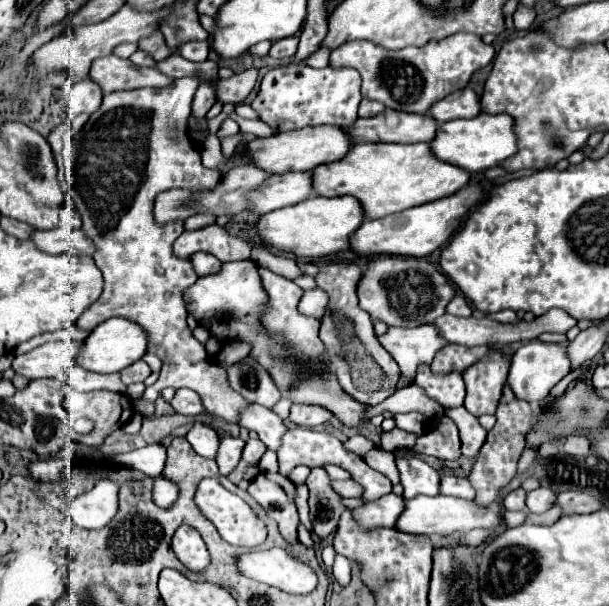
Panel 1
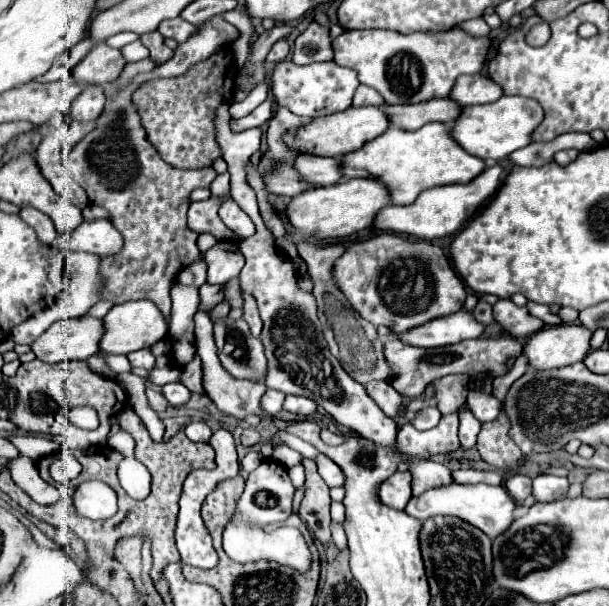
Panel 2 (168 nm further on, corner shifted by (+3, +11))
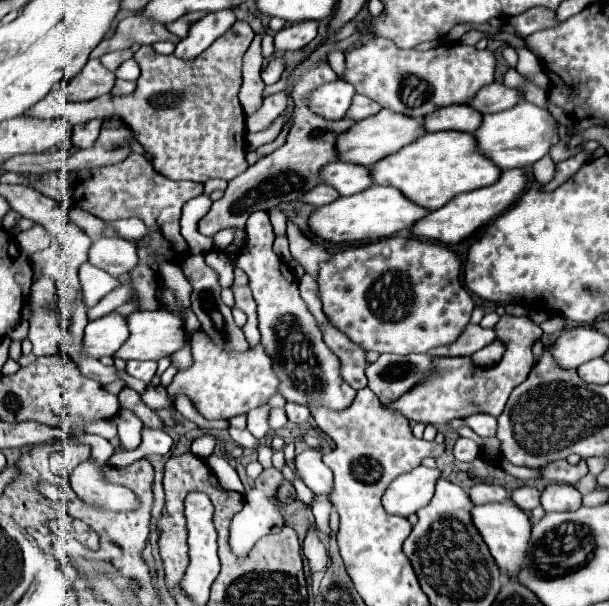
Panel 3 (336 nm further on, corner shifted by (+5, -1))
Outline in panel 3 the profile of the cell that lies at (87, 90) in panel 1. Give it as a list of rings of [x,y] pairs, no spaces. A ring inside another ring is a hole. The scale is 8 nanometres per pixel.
[[[91,120],[85,124],[77,124],[73,128],[73,144],[75,148],[91,148],[99,136],[101,120]]]

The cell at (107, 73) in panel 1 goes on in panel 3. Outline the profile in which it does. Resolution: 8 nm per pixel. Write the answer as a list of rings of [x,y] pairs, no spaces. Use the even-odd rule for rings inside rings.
[[[89,60],[85,68],[65,84],[71,102],[85,102],[109,94],[115,84],[115,74],[109,72],[101,60]]]

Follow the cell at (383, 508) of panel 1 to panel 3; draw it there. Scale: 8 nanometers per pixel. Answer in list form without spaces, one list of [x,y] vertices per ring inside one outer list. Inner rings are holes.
[[[417,466],[407,474],[401,474],[391,482],[383,494],[383,506],[389,514],[409,516],[427,506],[433,498],[435,484],[441,478],[441,470]]]

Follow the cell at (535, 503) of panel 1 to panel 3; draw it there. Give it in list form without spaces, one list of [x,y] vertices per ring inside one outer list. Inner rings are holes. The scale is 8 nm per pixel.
[[[549,484],[541,494],[545,512],[569,512],[581,508],[581,494],[571,484]]]

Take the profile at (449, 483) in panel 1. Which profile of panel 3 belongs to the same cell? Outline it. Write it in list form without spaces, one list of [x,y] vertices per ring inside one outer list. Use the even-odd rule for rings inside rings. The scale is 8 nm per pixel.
[[[477,484],[469,490],[469,496],[475,504],[489,504],[489,502],[511,502],[509,490],[503,486],[493,486],[493,484]]]

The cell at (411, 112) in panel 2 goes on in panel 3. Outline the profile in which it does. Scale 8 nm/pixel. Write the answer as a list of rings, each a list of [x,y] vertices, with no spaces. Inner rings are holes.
[[[451,104],[449,108],[441,108],[433,112],[433,116],[425,118],[427,132],[439,130],[461,130],[461,132],[475,132],[483,122],[483,114],[471,108],[469,104]]]

